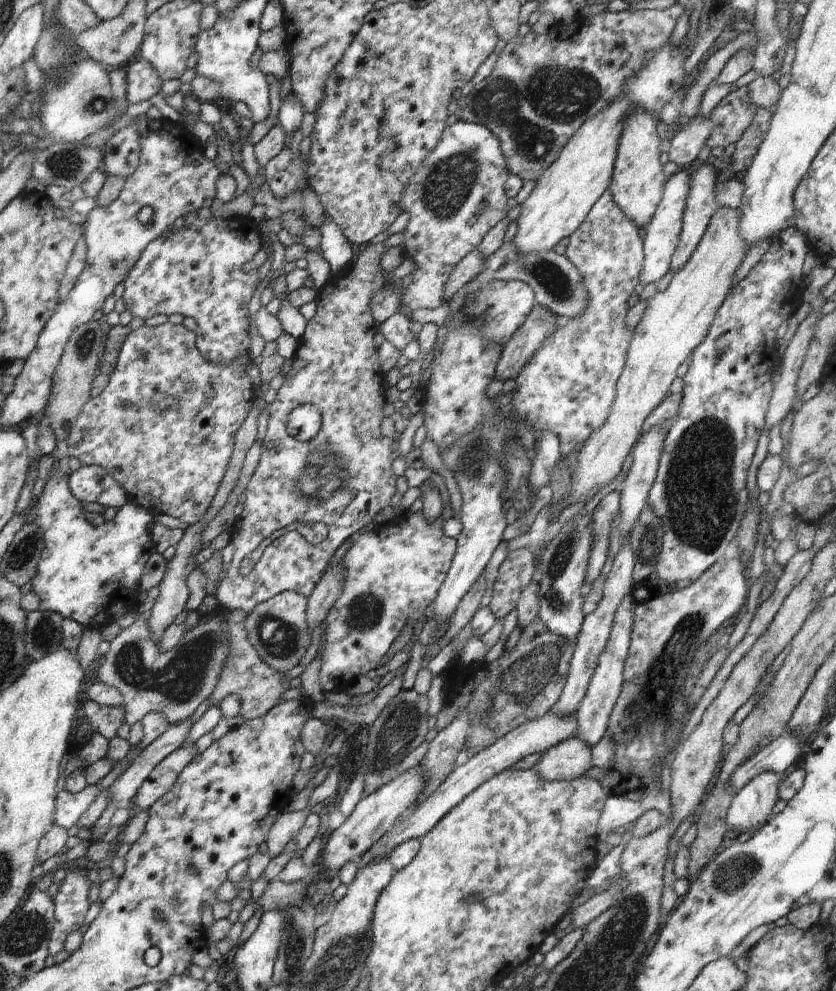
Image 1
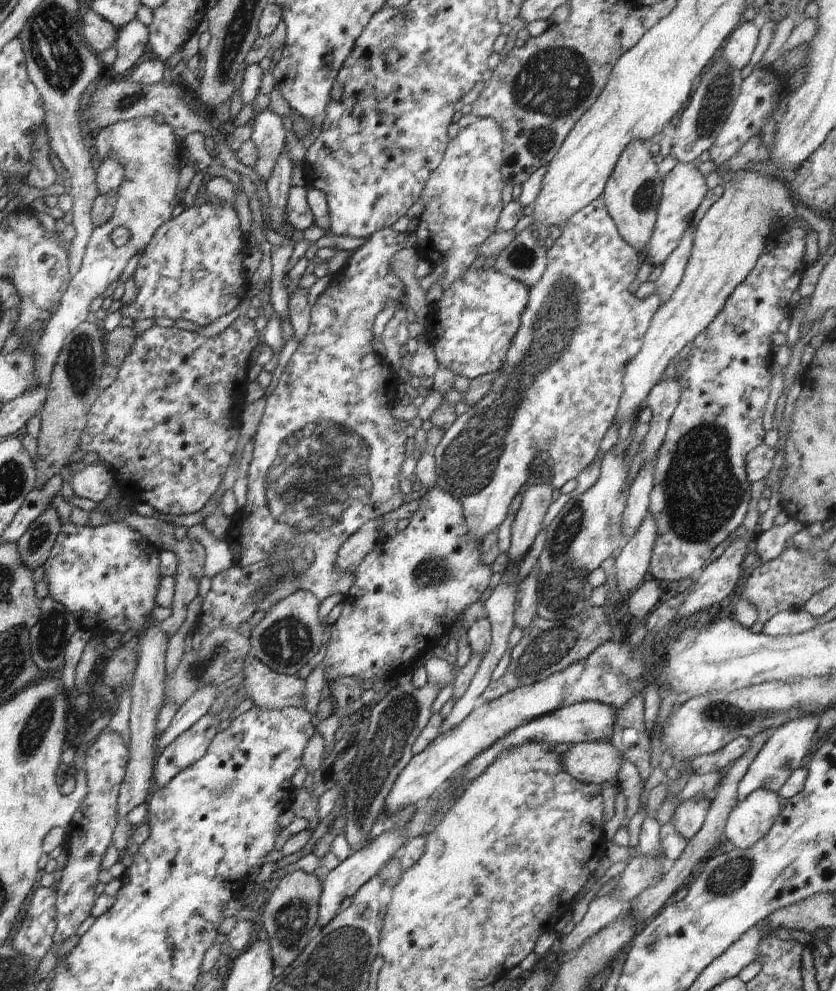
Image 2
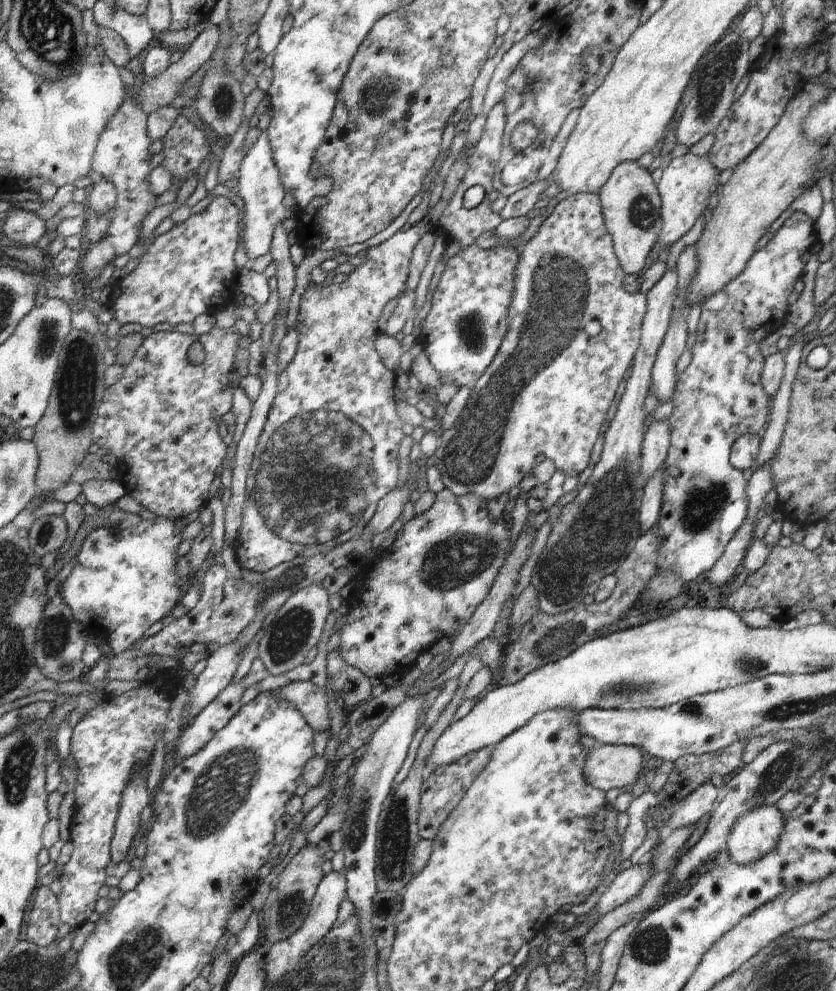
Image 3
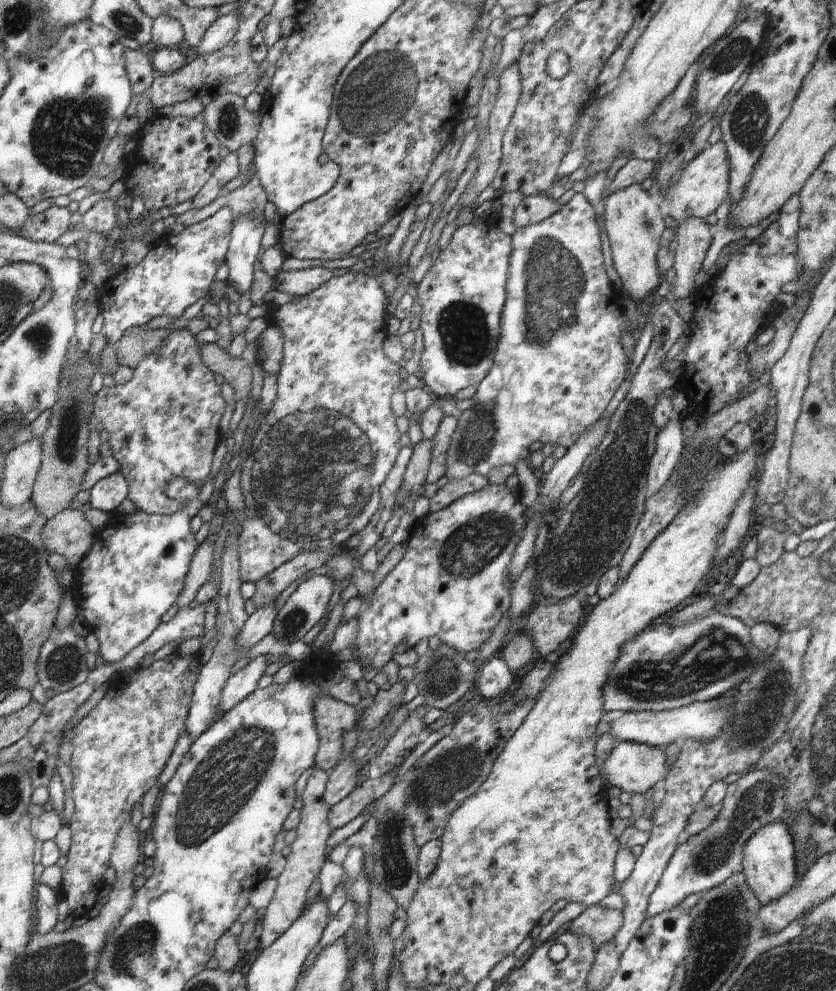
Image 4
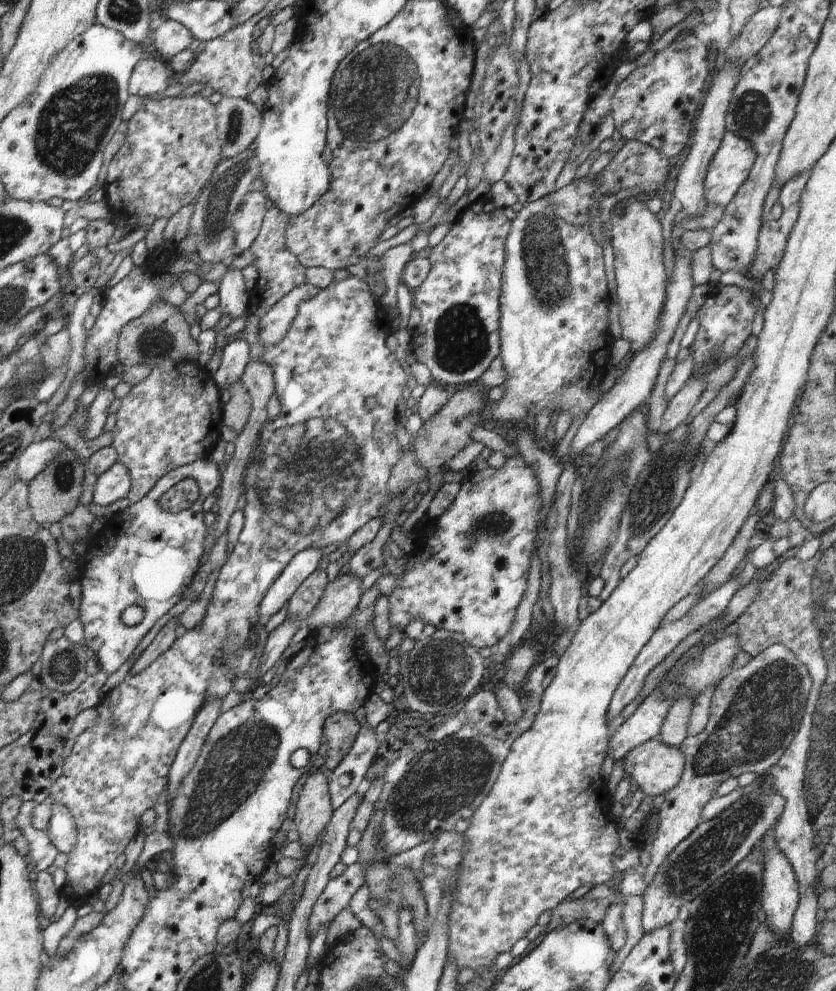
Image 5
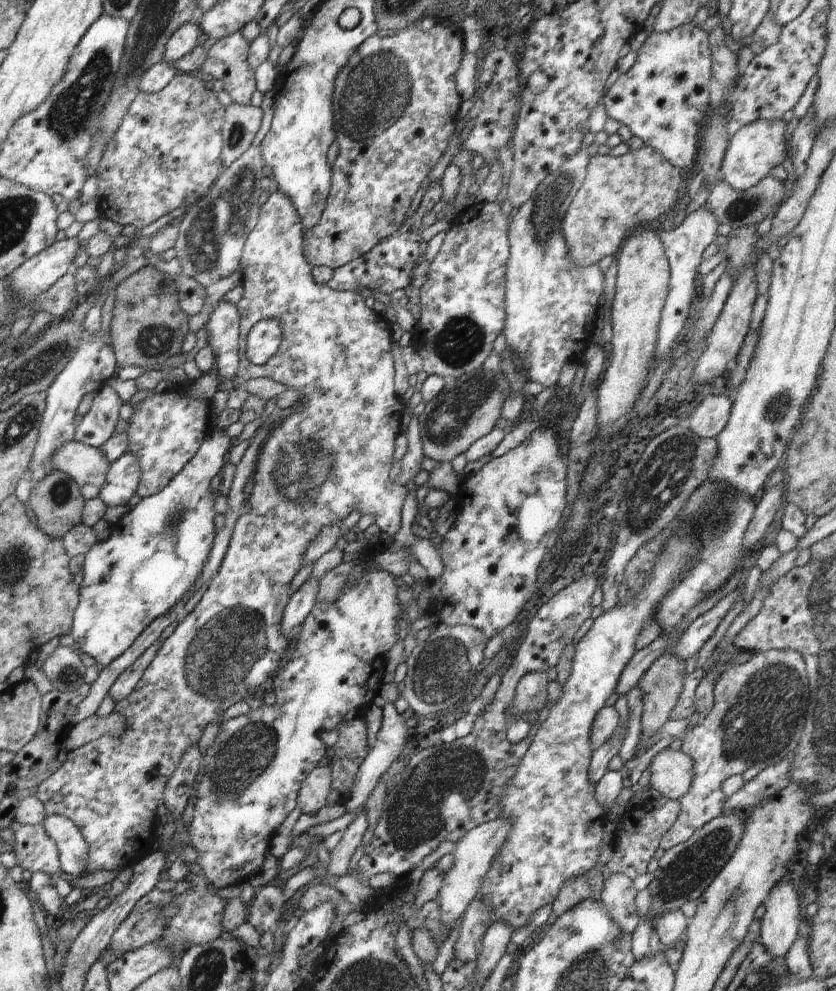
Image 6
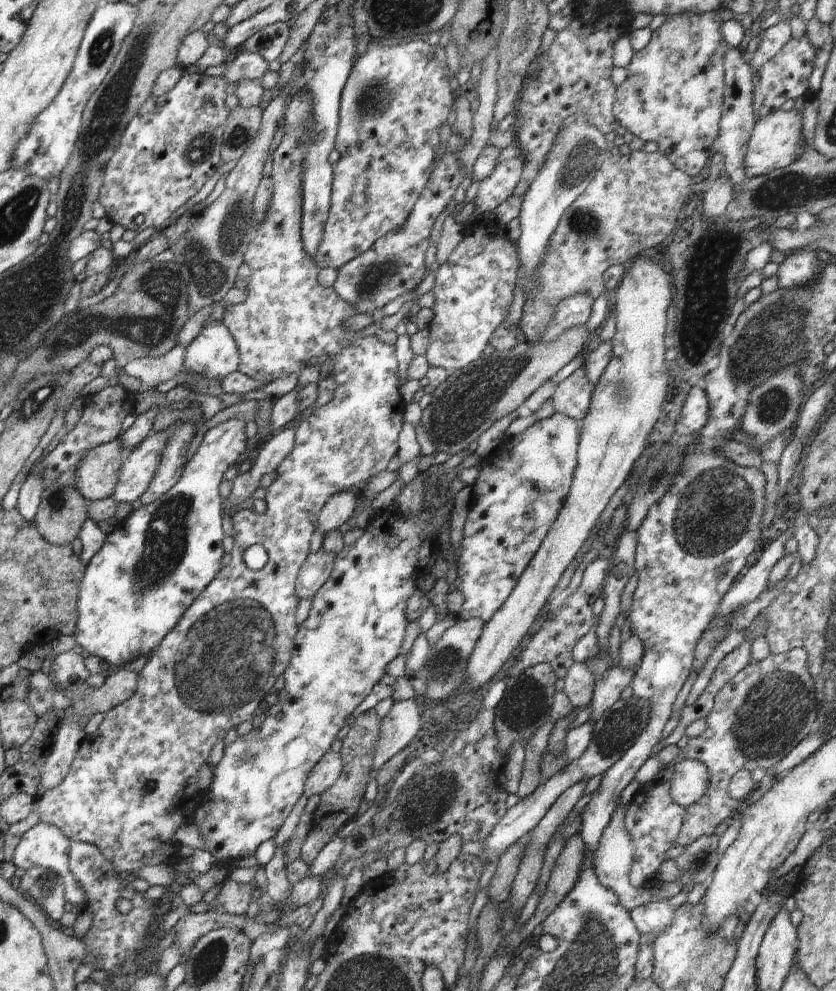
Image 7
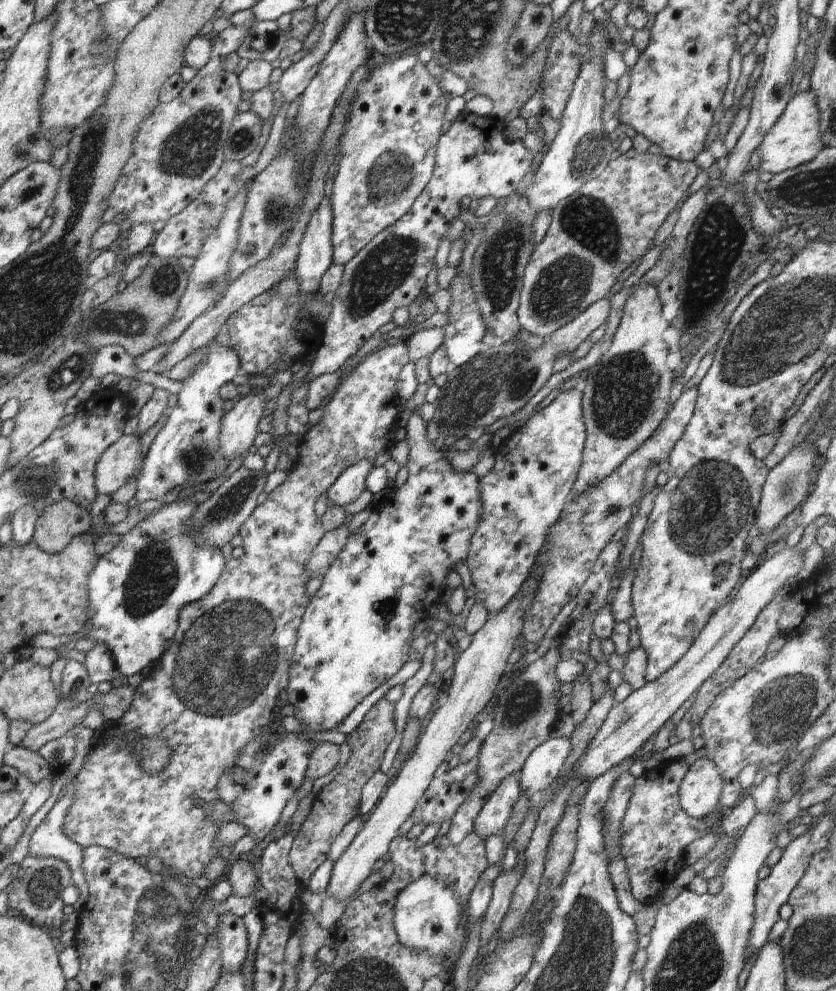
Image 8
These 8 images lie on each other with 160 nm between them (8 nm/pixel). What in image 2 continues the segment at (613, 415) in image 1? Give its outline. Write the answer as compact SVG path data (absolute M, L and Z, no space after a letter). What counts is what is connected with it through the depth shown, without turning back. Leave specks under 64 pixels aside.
M741 170L732 172L732 179L725 183L724 193L708 210L694 230L693 245L684 276L676 289L676 292L660 306L651 320L650 328L643 338L640 352L627 364L625 368L623 387L624 392L619 400L618 416L615 424L619 429L618 418L624 417L634 422L640 410L645 405L646 397L650 389L656 384L667 368L671 368L672 359L688 342L692 342L712 322L712 319L722 310L726 299L753 269L761 250L764 250L765 242L773 230L770 224L780 217L799 216L794 212L794 196L785 180L781 180L764 172L754 170Z

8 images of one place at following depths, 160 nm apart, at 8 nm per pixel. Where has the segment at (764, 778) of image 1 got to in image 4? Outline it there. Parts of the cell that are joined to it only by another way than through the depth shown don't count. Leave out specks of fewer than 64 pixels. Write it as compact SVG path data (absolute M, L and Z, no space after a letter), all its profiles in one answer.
M782 821L758 828L746 842L742 854L742 873L748 887L761 904L770 904L784 896L796 882L795 847L789 826Z

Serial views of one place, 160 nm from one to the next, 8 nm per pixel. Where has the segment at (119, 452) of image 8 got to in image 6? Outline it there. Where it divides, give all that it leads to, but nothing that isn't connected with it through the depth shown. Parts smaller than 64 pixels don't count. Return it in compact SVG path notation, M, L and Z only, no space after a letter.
M72 440L63 444L53 456L57 472L69 474L87 501L98 497L106 474L111 469L101 447L93 447Z

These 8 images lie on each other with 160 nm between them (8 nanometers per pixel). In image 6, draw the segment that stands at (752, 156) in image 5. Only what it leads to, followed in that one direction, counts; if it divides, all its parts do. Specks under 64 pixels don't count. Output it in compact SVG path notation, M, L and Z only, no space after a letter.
M760 119L747 125L738 126L737 131L730 137L721 162L720 178L735 191L742 192L760 182L774 166L782 165L786 160L789 136L786 133L787 124L780 120L767 121Z

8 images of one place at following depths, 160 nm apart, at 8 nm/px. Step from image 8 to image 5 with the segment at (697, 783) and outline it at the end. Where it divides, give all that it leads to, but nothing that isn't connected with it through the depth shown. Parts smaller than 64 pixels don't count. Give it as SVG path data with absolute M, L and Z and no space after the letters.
M654 739L638 744L622 760L634 789L654 797L664 795L680 782L685 764L678 748Z

